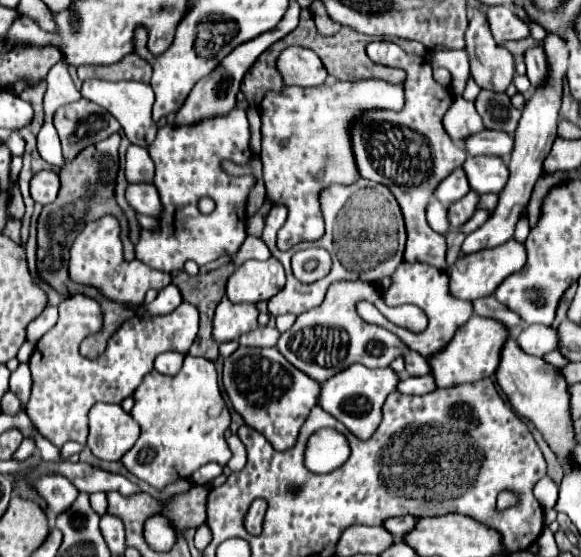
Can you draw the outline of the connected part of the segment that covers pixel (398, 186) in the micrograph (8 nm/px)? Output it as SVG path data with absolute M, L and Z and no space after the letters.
M374 40L368 44L368 58L382 66L402 68L406 72L404 80L404 110L366 110L352 120L350 142L356 158L356 166L362 178L384 182L396 200L400 202L408 242L404 250L406 262L426 262L440 270L446 268L446 240L436 234L426 222L426 204L432 198L440 180L444 180L454 168L462 166L466 160L466 150L454 144L446 130L442 128L442 116L452 104L452 94L448 88L436 84L432 78L432 66L426 58L406 54L400 46L388 40Z

